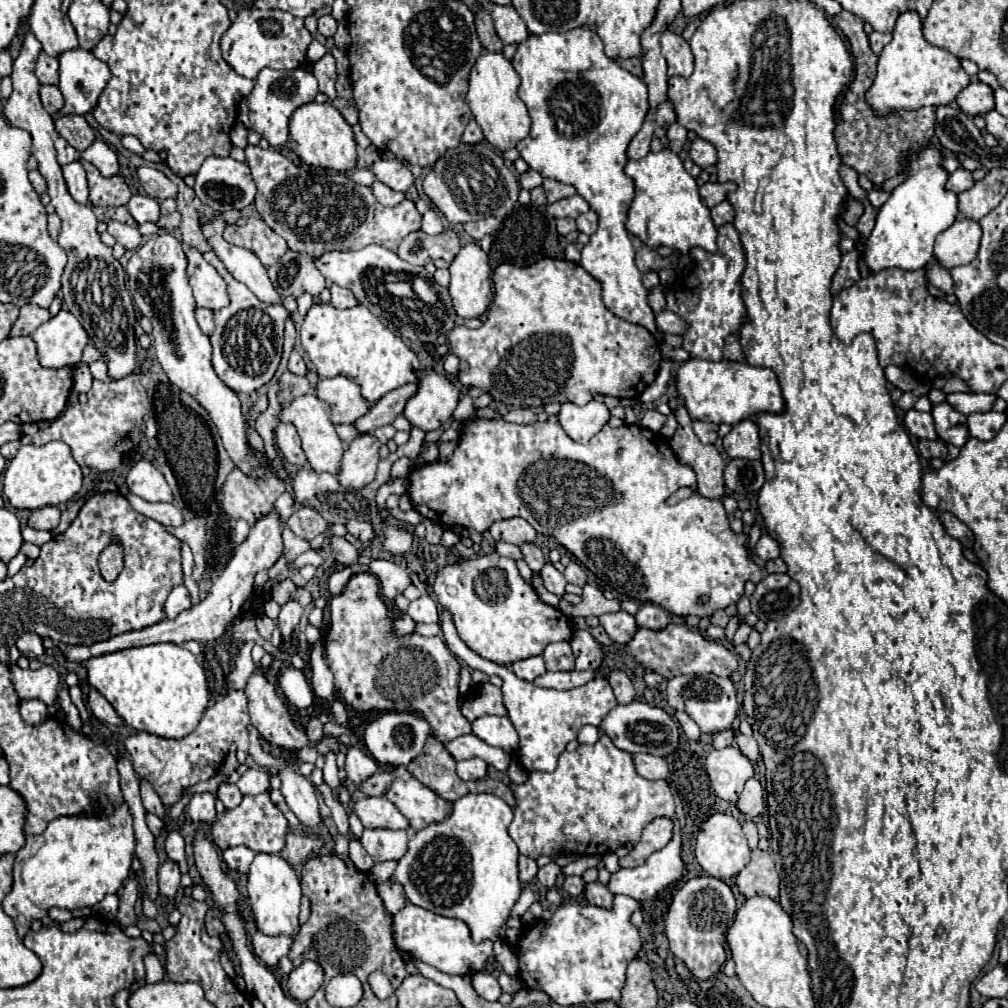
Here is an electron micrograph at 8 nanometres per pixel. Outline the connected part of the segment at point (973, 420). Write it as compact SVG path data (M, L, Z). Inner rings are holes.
M985 412L985 414L969 414L967 416L967 426L969 426L969 434L981 440L989 440L993 438L993 434L997 434L997 430L1005 424L1007 416L1001 412Z

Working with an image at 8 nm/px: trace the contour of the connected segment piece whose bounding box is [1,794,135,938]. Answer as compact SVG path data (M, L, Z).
M95 794L95 800L99 802L99 808L93 814L77 814L77 816L59 816L49 822L45 832L41 836L35 836L35 840L41 842L41 848L35 854L29 854L27 858L21 858L13 870L13 890L3 900L1 908L11 920L15 922L17 934L23 938L29 930L31 922L35 918L47 916L49 908L85 908L97 904L103 896L115 894L125 878L129 876L131 862L135 856L135 832L133 832L133 816L129 814L129 806L123 802L121 806L113 806L107 796Z

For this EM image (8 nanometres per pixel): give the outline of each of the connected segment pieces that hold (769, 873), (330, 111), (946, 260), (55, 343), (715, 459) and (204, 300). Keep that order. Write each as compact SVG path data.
M751 852L749 864L737 874L737 888L745 898L767 896L779 902L779 876L769 852Z
M309 102L295 110L289 124L289 148L299 156L303 164L309 166L347 172L357 164L357 142L353 130L331 102Z
M959 216L953 222L953 226L949 226L945 232L937 236L935 260L947 270L969 264L977 256L979 240L981 240L979 222Z
M59 310L49 322L41 324L31 338L37 344L39 362L45 368L61 368L81 362L81 352L89 336L81 322L67 310Z
M677 406L677 432L671 436L671 448L679 462L697 472L697 490L707 498L721 498L725 494L723 468L725 460L713 444L701 444L693 432L693 420L685 406Z
M189 248L187 258L189 258L189 280L193 286L197 306L209 310L221 310L229 306L227 284L217 274L217 270L203 258L203 254L195 248Z

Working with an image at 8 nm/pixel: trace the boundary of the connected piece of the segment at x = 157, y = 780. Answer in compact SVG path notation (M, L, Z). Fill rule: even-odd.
M231 692L223 698L219 698L219 702L215 702L215 706L209 706L203 712L199 726L185 738L173 740L173 738L161 738L161 736L149 734L149 732L137 732L125 740L125 748L131 756L137 778L147 780L153 786L153 790L159 794L163 804L167 808L171 808L181 800L181 796L187 788L195 786L197 782L205 782L219 772L219 768L229 752L229 746L233 744L233 738L247 724L249 724L247 698L243 692Z

